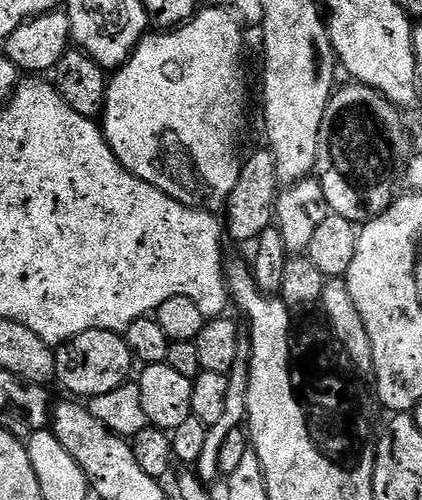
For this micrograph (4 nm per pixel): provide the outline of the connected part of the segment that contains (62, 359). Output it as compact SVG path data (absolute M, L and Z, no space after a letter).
M98 329L83 331L83 335L75 335L70 341L56 346L55 352L56 384L61 384L69 392L66 394L77 399L92 399L115 391L130 380L129 372L135 368L133 353L121 333Z

